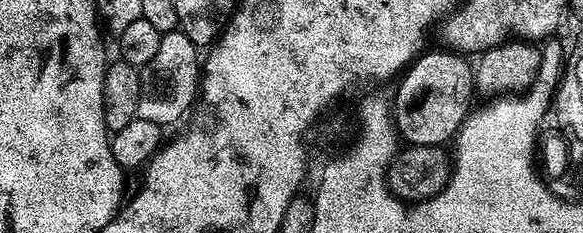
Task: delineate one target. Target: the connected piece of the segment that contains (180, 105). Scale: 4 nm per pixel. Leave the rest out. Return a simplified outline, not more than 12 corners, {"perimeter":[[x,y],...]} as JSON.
{"perimeter":[[163,34],[140,70],[137,117],[174,124],[197,100],[202,53]]}

